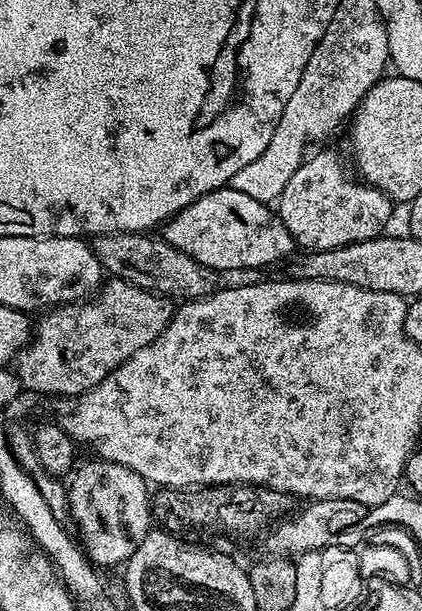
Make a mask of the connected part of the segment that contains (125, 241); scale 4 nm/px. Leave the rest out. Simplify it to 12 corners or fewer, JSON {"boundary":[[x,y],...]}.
{"boundary":[[110,232],[90,246],[104,273],[175,302],[212,273],[162,235]]}

